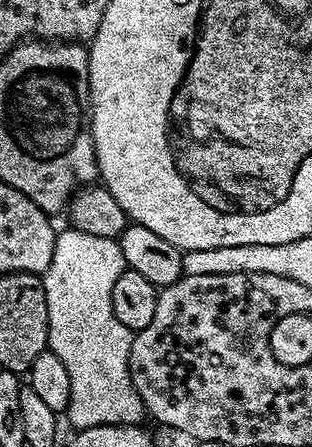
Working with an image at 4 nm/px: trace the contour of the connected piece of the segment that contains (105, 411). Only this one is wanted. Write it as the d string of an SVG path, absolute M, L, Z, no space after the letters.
M67 227L64 233L62 230L55 234L53 263L49 263L46 273L42 274L45 299L47 300L47 343L50 352L55 353L57 359L61 359L61 363L65 363L65 371L69 371L69 407L65 417L66 420L71 420L72 430L75 431L97 427L98 425L137 425L144 420L142 417L145 417L143 400L141 395L137 395L137 387L133 387L133 379L129 371L129 351L131 350L133 333L132 330L125 327L125 323L121 323L121 319L117 319L117 315L113 315L113 283L117 283L117 279L126 268L127 264L116 238L101 238L74 227Z

